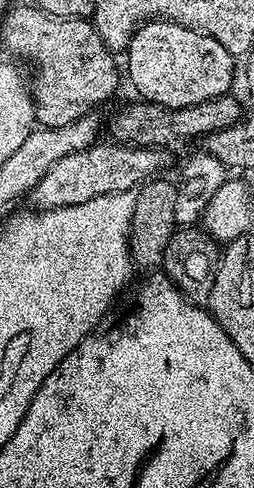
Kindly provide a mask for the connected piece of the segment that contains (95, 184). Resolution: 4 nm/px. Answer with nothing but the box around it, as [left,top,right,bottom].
[30,142,172,209]

